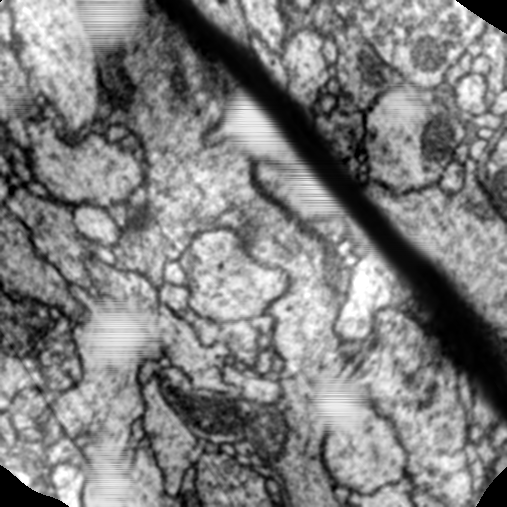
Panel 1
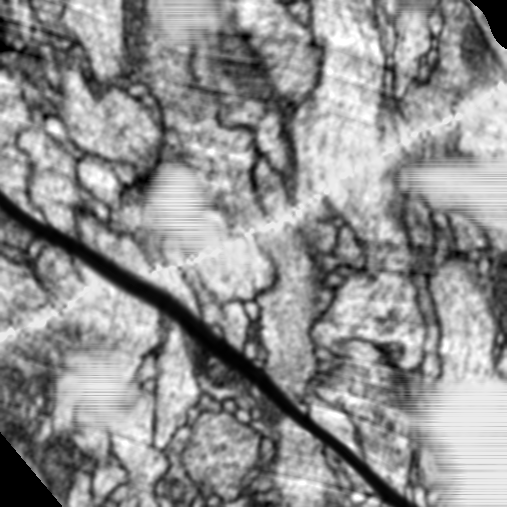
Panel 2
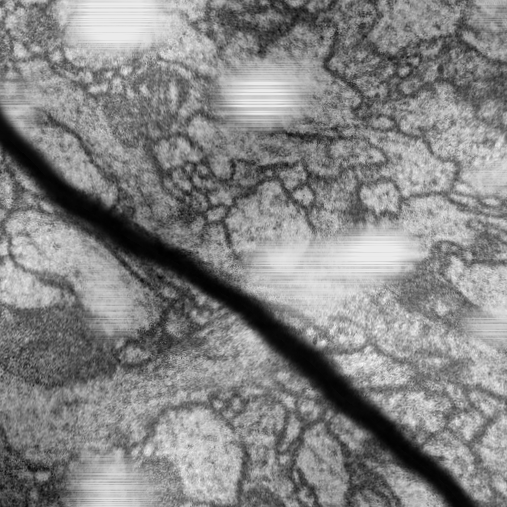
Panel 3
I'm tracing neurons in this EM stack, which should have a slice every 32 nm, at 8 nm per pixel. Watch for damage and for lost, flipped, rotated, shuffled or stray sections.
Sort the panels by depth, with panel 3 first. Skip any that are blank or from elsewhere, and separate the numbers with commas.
3, 1, 2

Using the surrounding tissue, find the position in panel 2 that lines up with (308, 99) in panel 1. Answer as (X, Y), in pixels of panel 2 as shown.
(408, 63)

